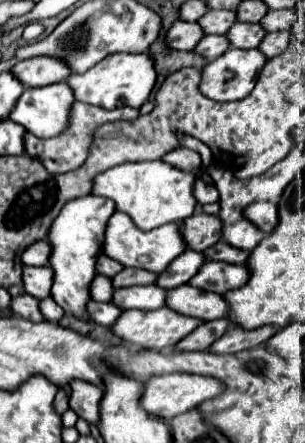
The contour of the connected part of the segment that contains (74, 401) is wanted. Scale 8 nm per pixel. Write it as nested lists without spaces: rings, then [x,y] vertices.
[[[73,379],[71,381],[71,397],[69,397],[69,407],[83,419],[87,419],[89,423],[97,423],[99,421],[99,401],[103,397],[103,389],[81,381],[81,379]]]

